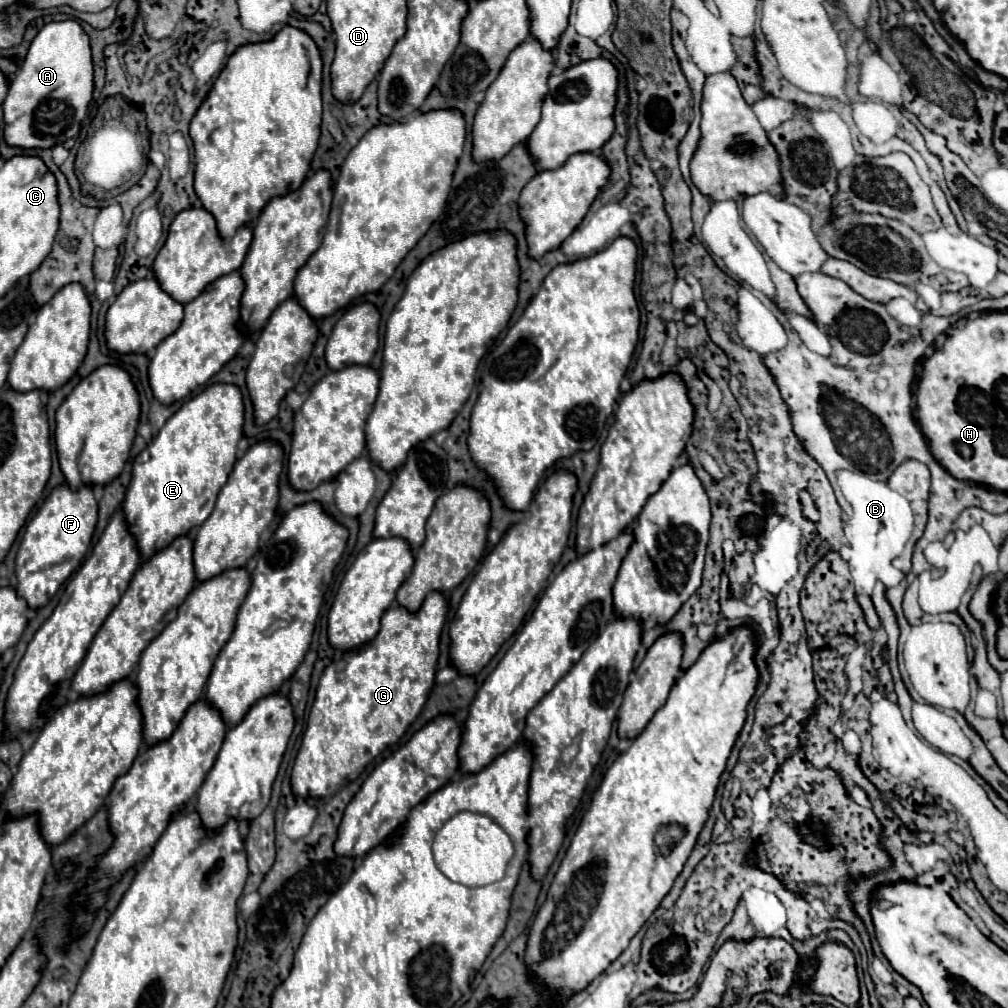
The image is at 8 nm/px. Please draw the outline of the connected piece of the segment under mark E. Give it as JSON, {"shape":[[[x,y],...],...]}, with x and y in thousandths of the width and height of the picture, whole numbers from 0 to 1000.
{"shape":[[[209,381],[199,391],[184,399],[164,419],[164,423],[146,440],[146,444],[134,454],[132,474],[126,484],[122,506],[128,522],[132,522],[132,530],[136,530],[136,542],[140,546],[142,556],[152,552],[152,548],[164,544],[172,534],[193,528],[193,524],[199,522],[201,516],[209,510],[217,486],[223,482],[235,456],[235,440],[241,433],[241,417],[243,417],[243,401],[237,383]]]}

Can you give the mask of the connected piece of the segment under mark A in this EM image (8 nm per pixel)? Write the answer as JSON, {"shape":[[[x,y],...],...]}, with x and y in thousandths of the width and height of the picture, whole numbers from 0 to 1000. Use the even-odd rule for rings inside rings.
{"shape":[[[74,20],[49,22],[33,38],[23,65],[17,69],[9,93],[5,99],[5,139],[9,145],[19,147],[53,147],[78,133],[80,119],[86,115],[88,101],[92,97],[92,62],[88,36]]]}

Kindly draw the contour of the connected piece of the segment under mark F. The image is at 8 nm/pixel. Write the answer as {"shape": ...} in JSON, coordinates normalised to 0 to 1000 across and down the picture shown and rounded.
{"shape":[[[63,478],[53,484],[53,488],[45,494],[37,510],[29,516],[15,556],[17,589],[25,593],[29,601],[45,601],[59,585],[59,581],[78,563],[92,534],[92,526],[96,520],[96,504],[98,502],[88,480],[70,486],[70,482]]]}

